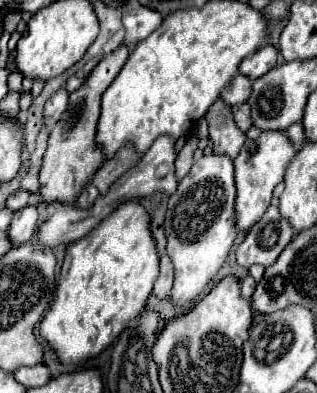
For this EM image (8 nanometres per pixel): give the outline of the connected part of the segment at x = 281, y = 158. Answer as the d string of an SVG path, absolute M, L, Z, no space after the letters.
M263 131L255 141L247 139L241 147L241 153L233 161L235 165L235 229L247 233L251 225L255 225L265 209L271 203L273 189L279 181L283 181L283 173L287 171L287 165L295 157L295 147L289 143L285 131Z

